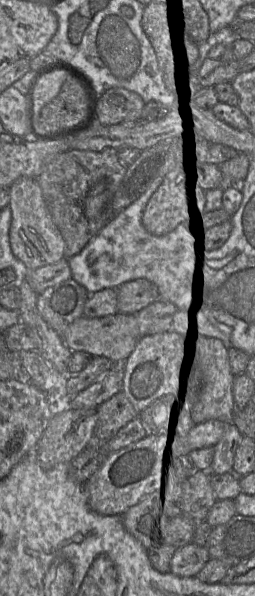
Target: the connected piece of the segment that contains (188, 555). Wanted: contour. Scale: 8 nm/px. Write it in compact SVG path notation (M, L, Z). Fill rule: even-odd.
M191 542L179 547L170 564L170 572L179 577L197 577L211 559L205 546Z

